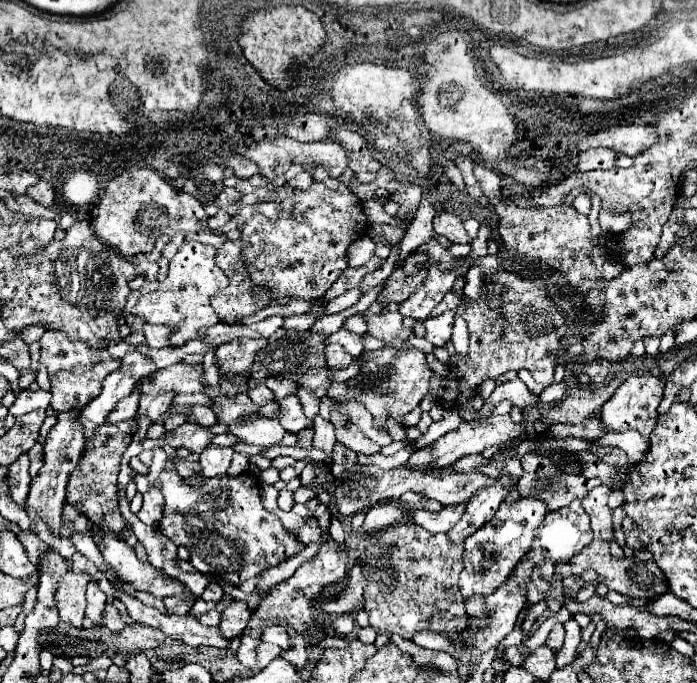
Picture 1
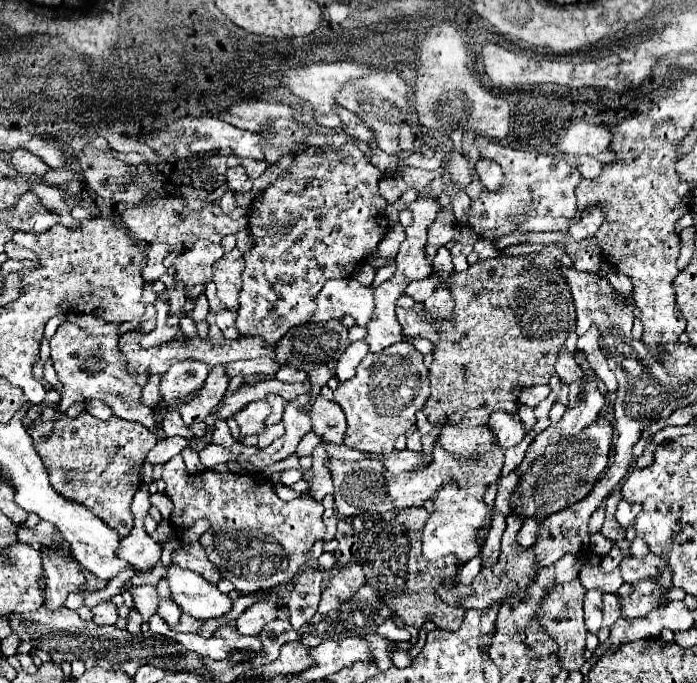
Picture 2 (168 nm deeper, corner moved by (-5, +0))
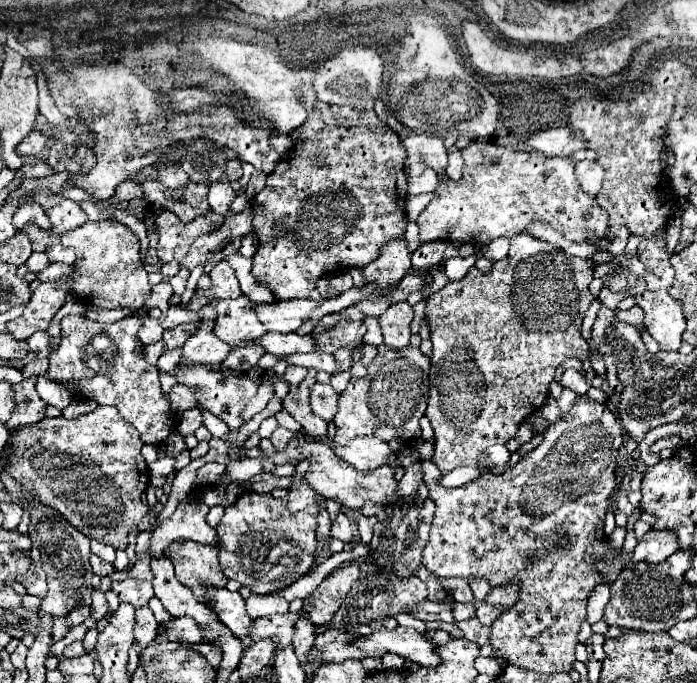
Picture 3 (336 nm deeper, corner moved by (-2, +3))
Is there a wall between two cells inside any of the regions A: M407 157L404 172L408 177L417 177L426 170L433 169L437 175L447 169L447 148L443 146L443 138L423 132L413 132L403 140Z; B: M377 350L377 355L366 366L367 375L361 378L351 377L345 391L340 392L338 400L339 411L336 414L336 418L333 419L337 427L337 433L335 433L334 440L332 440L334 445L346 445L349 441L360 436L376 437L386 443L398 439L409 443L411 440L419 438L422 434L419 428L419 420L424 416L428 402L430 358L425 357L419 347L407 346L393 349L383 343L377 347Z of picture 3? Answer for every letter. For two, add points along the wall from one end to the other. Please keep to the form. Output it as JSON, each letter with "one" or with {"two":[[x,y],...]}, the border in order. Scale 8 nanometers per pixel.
{"A":"one","B":"one"}

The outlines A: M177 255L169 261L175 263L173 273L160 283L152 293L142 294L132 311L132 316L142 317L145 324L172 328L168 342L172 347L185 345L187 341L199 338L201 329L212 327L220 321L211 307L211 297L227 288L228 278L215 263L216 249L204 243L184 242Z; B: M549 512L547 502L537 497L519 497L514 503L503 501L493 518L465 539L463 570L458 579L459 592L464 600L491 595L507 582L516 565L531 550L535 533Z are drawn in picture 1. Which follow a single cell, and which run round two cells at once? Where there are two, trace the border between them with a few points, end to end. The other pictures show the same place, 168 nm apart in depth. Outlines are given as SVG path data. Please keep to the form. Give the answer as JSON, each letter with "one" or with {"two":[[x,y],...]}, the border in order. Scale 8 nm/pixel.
{"A":"one","B":"one"}

